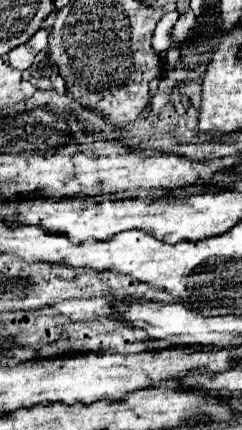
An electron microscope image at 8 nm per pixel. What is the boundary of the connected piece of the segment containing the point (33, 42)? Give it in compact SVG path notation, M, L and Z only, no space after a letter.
M47 30L35 32L35 36L31 36L27 44L29 44L29 48L31 48L35 54L39 54L41 50L45 50L45 48L47 48Z

